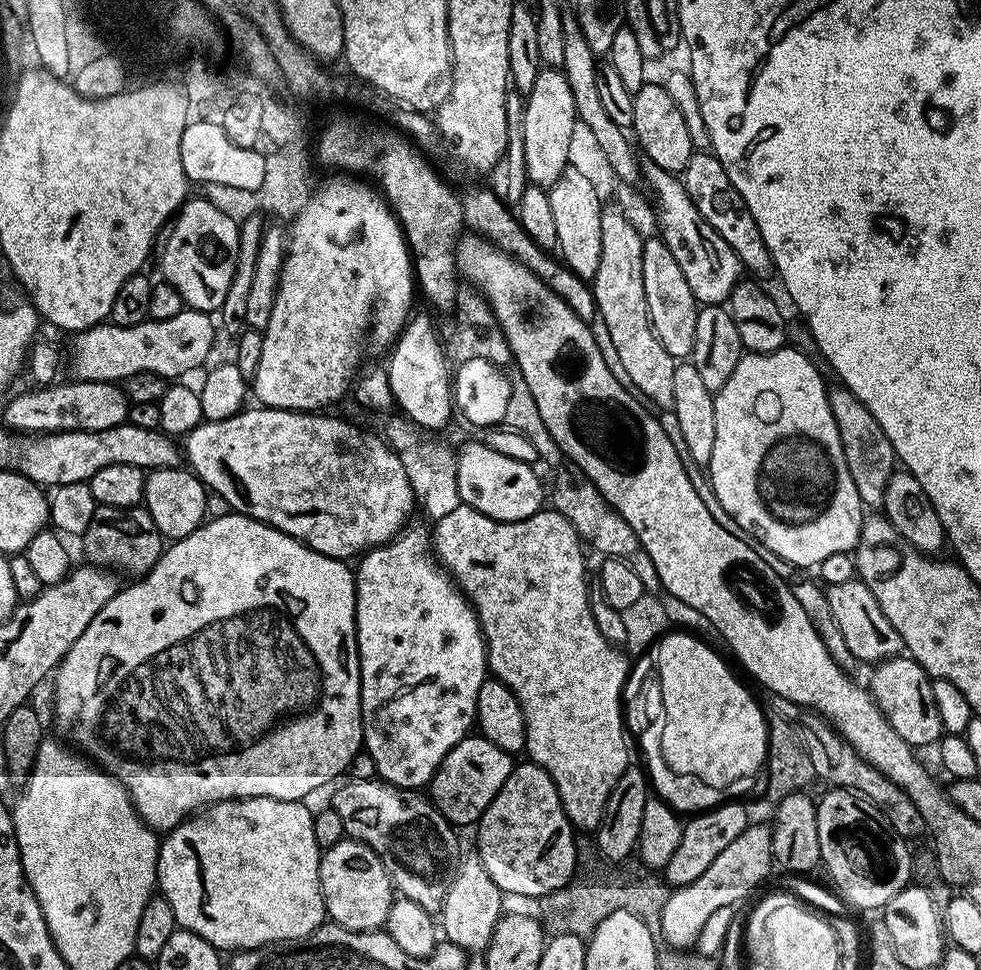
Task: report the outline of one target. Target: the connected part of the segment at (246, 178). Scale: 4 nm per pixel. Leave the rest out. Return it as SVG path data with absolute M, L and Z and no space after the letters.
M198 122L184 128L179 147L183 172L191 183L218 182L256 194L266 174L266 154L258 148L240 148L218 123Z

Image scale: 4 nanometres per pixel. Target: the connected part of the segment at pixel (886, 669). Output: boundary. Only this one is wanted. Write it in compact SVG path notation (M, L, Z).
M901 654L890 660L882 660L871 669L872 684L870 691L872 699L882 710L882 714L898 730L898 734L907 744L919 746L919 744L935 745L939 741L944 727L942 718L938 718L938 706L934 706L934 694L932 693L932 680L924 667L907 655Z

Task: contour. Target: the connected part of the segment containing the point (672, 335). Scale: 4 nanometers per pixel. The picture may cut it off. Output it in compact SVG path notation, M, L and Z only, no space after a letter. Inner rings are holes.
M648 238L644 241L642 286L646 286L646 306L652 329L658 342L666 346L666 354L677 358L691 357L694 350L694 326L698 326L700 308L682 269L678 267L678 261L674 254L670 254L670 246L666 246L662 238Z

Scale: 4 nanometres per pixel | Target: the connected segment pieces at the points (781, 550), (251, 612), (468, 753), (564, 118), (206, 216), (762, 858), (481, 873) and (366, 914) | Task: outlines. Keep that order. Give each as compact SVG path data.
M785 346L770 354L758 354L750 352L740 357L738 366L734 366L734 374L726 381L722 390L714 393L714 426L716 437L714 438L714 450L708 459L706 471L712 479L712 492L720 503L719 511L732 516L731 523L745 537L762 542L766 550L770 550L778 558L782 558L790 566L796 564L800 568L815 569L830 554L851 553L856 543L860 541L860 531L866 519L864 503L858 498L858 486L854 486L854 478L850 478L850 466L846 466L846 454L842 450L842 438L838 434L838 422L834 422L834 414L830 414L830 402L828 401L828 388L820 377L818 369L812 365L812 360L804 352L796 348Z
M240 512L205 519L194 534L169 543L149 572L129 588L128 585L121 587L116 596L94 614L94 622L82 630L82 638L70 646L54 670L56 701L52 708L56 711L57 726L84 747L83 755L89 761L98 762L108 775L127 786L128 797L138 809L140 819L160 834L177 828L189 813L224 800L248 800L253 795L303 801L308 798L304 796L330 783L339 772L347 773L353 758L362 751L358 735L358 728L364 724L360 717L360 655L356 645L356 578L353 569L344 564L347 563L343 559L323 556L301 540Z
M479 734L466 735L438 766L430 785L430 799L449 824L475 825L494 802L498 790L502 790L506 778L510 778L513 767L513 757L494 746L494 742Z
M541 67L533 89L526 93L524 101L524 147L522 159L527 179L535 187L549 189L558 182L565 168L569 167L570 134L576 119L574 94L570 94L570 82L566 82L560 68Z
M189 198L171 221L167 236L164 253L160 256L163 279L170 286L174 286L178 294L182 294L185 305L191 311L219 313L221 306L226 302L226 294L230 291L238 262L238 220L222 214L217 207L204 199Z
M749 823L748 829L738 834L738 838L734 838L734 842L730 842L730 846L726 846L726 850L722 850L722 854L718 854L718 858L714 858L698 878L694 878L694 882L669 891L662 910L660 936L663 943L677 950L691 949L698 934L702 934L702 926L706 926L706 918L710 918L714 910L722 910L722 906L739 905L743 896L750 895L767 878L771 868L774 868L772 829L767 823Z
M469 854L465 860L463 857L452 873L452 883L448 886L444 906L438 913L443 939L458 946L466 954L484 953L494 934L494 926L502 915L500 899L502 899L500 888L494 886L494 878L486 874L480 857L475 854Z
M345 838L323 849L320 857L320 889L324 895L324 911L331 923L341 924L355 932L375 932L384 928L394 899L392 880L386 866L374 850L357 840Z

